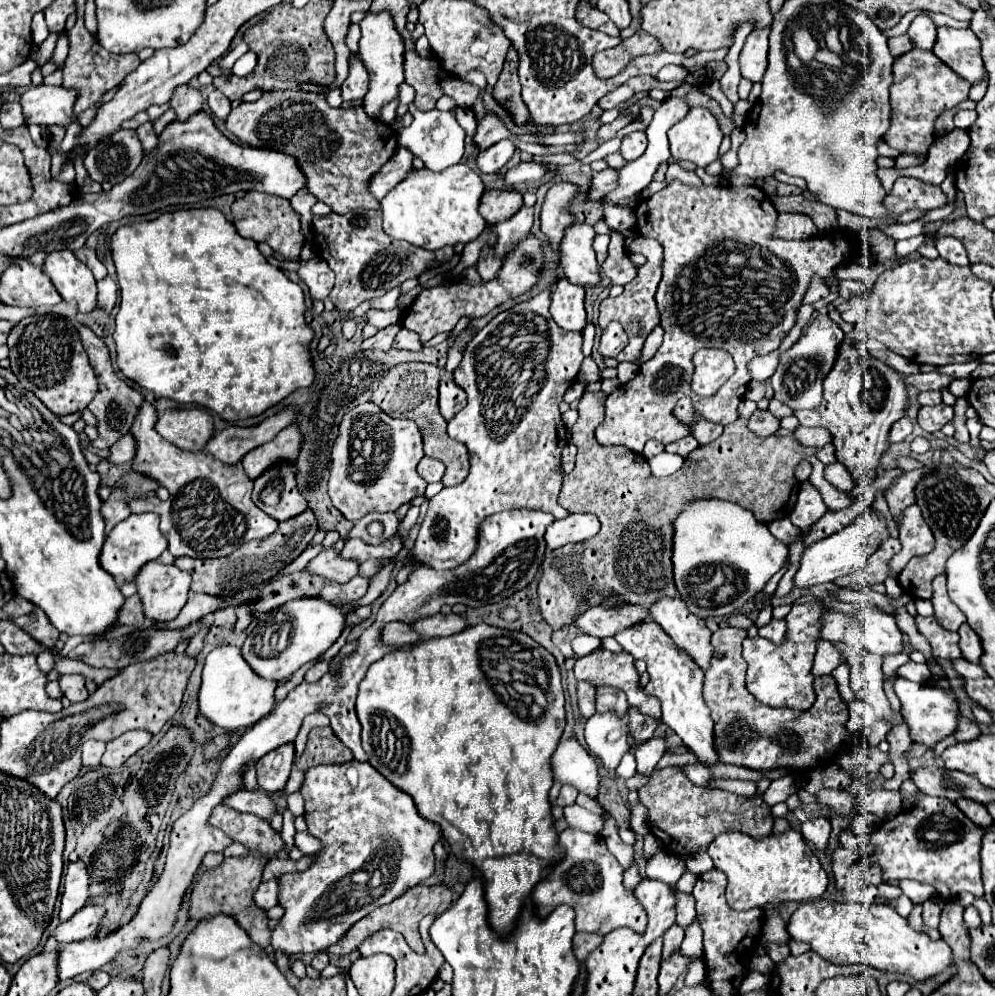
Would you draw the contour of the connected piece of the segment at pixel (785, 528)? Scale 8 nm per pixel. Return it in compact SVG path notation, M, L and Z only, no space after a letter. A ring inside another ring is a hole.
M789 518L773 520L773 522L769 524L769 530L771 530L779 540L783 540L785 544L789 544L787 540L791 540L791 538L797 534L797 530L793 530L793 526L791 526L791 520L789 520Z

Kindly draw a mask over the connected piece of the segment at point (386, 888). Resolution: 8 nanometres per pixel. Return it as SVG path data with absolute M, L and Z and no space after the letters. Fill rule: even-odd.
M351 760L343 766L309 768L301 794L305 798L305 822L309 826L309 834L321 840L321 850L315 854L317 858L307 870L279 876L279 906L285 908L285 914L273 930L271 946L289 956L327 950L331 944L337 944L355 922L365 918L377 906L393 902L405 890L429 878L435 872L433 846L441 840L439 826L421 818L413 800L391 782L385 782L385 778L381 778L381 774L377 774L377 770L373 770L367 762ZM359 870L371 876L367 886L351 882L351 876Z

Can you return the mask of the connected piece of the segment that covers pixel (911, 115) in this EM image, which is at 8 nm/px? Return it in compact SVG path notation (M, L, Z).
M913 48L899 56L893 64L891 84L891 128L885 134L885 142L905 152L925 152L935 140L933 124L943 110L951 110L963 102L969 94L969 82L957 78L949 66L945 66L933 52Z

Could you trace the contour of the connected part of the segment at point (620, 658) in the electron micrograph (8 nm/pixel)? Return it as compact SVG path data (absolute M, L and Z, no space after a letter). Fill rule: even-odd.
M595 650L589 656L579 658L573 666L573 672L575 672L577 680L589 680L589 682L597 682L599 686L607 684L607 686L621 688L627 694L629 706L635 706L635 708L641 710L641 714L647 714L647 716L653 716L655 720L659 720L659 728L655 730L655 738L667 738L667 732L665 732L665 726L663 726L663 720L661 720L661 702L655 696L647 696L643 692L643 688L639 686L637 670L635 670L635 658L631 654L627 654L627 652L615 654L615 652L609 652L609 650Z

